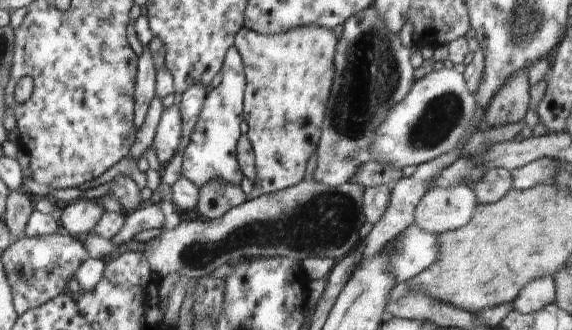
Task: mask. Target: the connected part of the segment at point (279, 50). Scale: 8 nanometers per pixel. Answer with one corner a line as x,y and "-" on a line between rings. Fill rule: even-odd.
317,25
289,29
284,33
264,35
240,28
233,45
241,55
246,85
244,90
243,120
248,124
247,136
255,155
256,178
251,196
274,193
300,183
308,158
317,148
326,104
334,75
334,56
338,40
333,30

